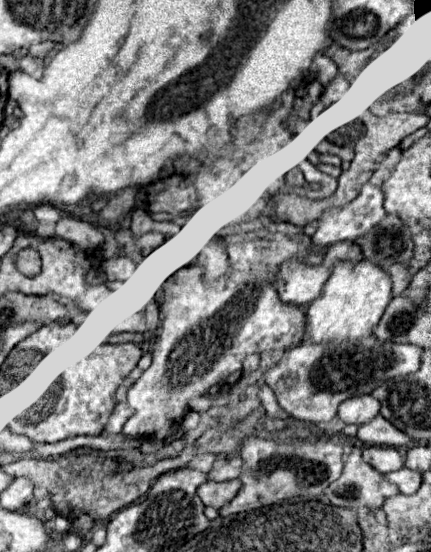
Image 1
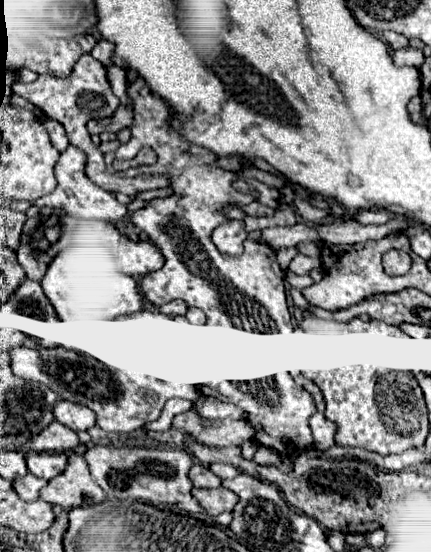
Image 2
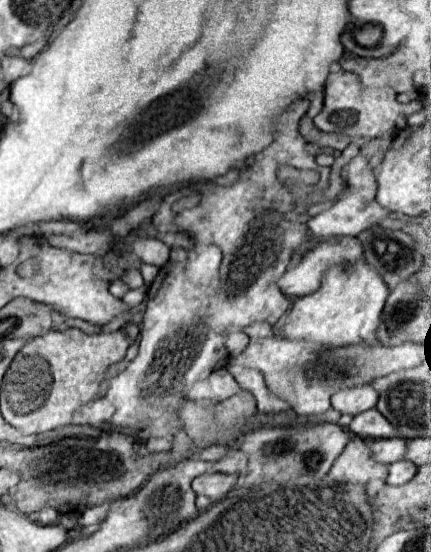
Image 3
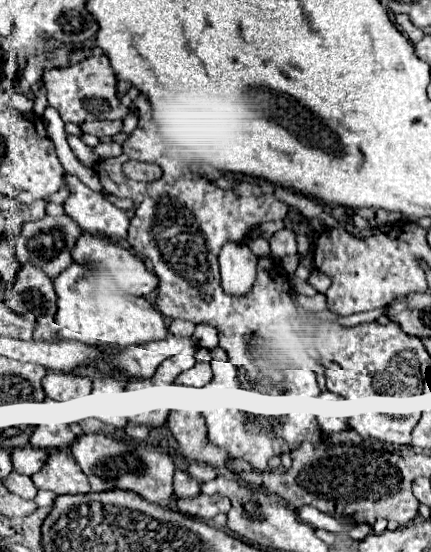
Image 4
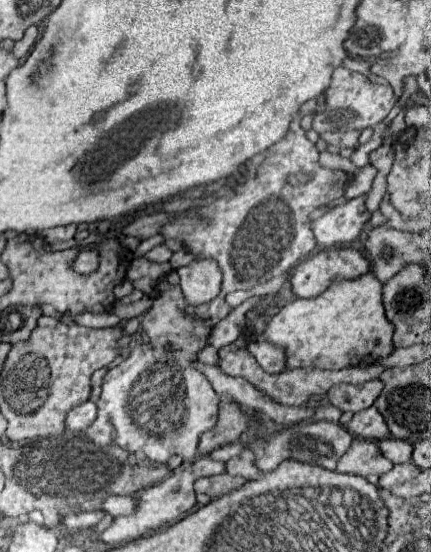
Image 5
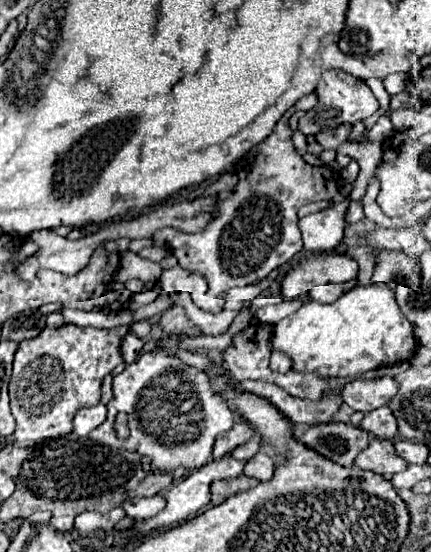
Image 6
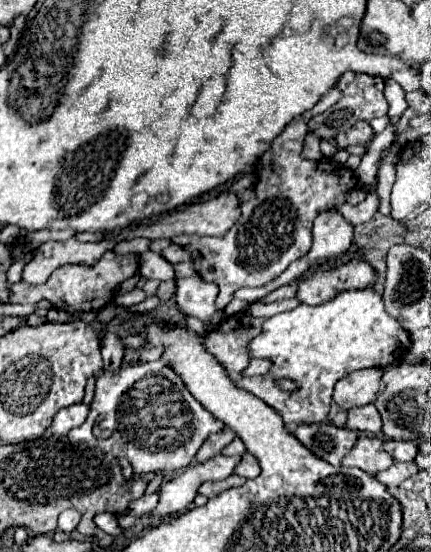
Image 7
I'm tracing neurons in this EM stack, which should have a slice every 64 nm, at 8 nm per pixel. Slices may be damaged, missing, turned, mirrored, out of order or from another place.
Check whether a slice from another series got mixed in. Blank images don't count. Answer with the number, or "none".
none

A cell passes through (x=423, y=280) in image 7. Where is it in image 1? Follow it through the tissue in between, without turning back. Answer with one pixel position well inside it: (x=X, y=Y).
(x=403, y=321)

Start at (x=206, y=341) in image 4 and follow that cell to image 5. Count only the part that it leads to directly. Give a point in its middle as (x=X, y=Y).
(x=234, y=325)

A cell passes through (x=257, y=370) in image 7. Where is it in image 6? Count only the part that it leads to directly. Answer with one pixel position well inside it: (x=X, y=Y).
(x=279, y=364)

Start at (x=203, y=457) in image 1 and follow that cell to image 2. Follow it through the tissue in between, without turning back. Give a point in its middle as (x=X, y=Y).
(x=224, y=471)

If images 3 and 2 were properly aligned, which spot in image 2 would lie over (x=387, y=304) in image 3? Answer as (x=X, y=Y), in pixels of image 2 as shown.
(x=44, y=297)

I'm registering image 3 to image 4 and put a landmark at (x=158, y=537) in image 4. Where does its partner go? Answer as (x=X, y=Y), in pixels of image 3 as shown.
(x=263, y=512)

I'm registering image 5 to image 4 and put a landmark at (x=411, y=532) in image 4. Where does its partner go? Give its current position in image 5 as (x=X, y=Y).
(x=10, y=524)

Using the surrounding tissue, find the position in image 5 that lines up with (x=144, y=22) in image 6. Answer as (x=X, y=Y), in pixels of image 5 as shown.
(x=158, y=23)

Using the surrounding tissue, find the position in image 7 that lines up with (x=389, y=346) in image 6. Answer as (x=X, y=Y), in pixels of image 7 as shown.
(x=375, y=345)

